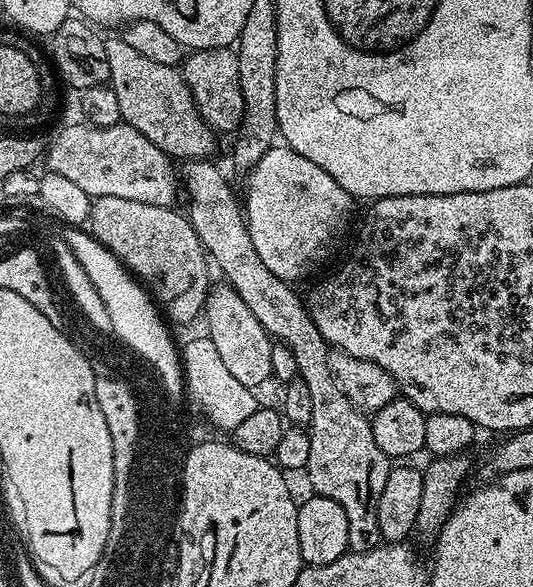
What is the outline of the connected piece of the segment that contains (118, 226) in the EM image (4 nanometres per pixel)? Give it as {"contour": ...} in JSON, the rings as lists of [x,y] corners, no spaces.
{"contour":[[[99,197],[93,199],[93,208],[89,214],[88,230],[94,239],[99,240],[105,248],[118,259],[124,267],[126,267],[148,290],[151,292],[152,298],[159,304],[160,310],[166,316],[169,315],[177,323],[189,323],[193,318],[200,316],[205,309],[205,298],[211,290],[211,282],[209,283],[209,267],[211,271],[211,260],[205,254],[205,247],[199,241],[199,237],[195,233],[195,229],[189,224],[188,218],[184,214],[181,215],[177,209],[173,207],[160,207],[159,205],[143,205],[143,201],[127,201],[127,197]]]}

